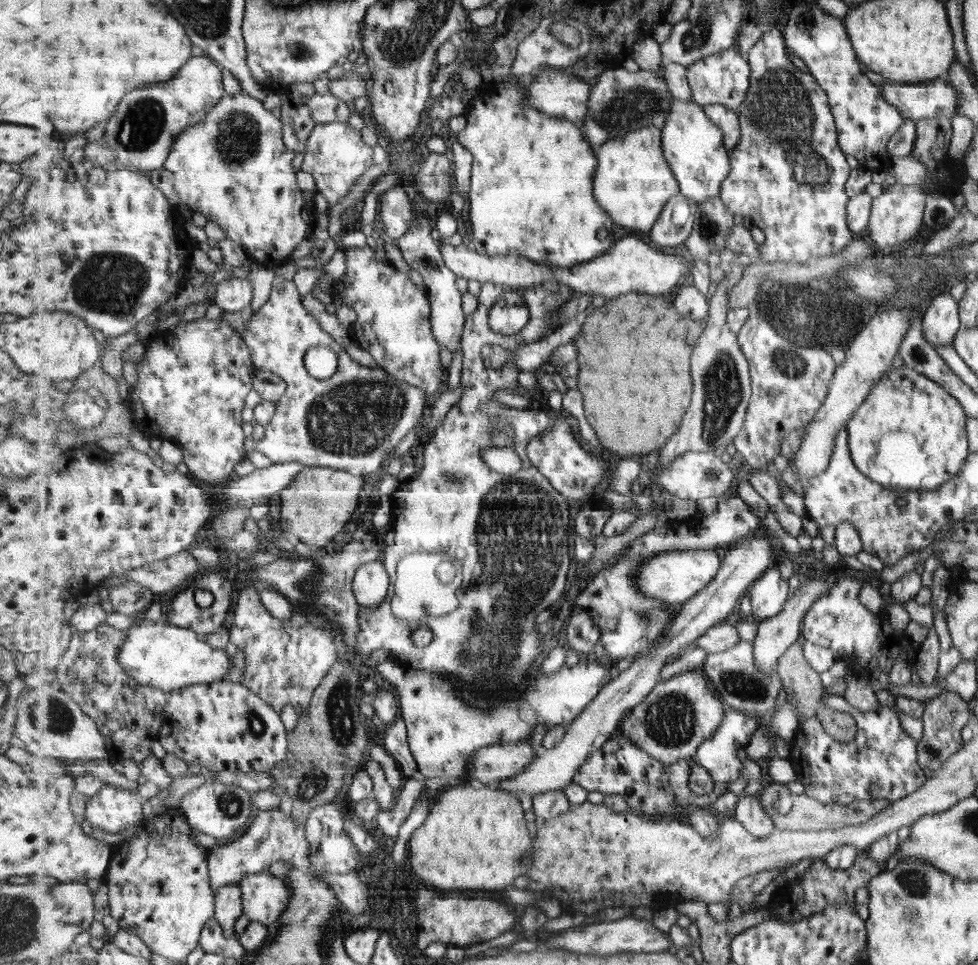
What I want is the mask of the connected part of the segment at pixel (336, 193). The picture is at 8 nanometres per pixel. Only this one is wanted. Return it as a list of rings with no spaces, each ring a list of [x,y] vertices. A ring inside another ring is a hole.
[[[345,123],[319,124],[309,136],[301,169],[311,174],[317,191],[326,198],[328,206],[337,204],[355,186],[359,176],[374,164],[374,148],[361,140],[361,132]]]

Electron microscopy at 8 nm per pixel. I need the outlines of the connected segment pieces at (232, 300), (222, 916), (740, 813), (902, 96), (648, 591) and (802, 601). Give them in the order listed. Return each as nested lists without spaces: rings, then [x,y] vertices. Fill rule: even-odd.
[[[232,276],[217,284],[214,303],[224,311],[237,312],[250,306],[253,297],[253,283],[249,278]]]
[[[232,885],[220,889],[216,895],[216,913],[214,916],[221,923],[225,937],[236,936],[235,924],[243,914],[243,896],[239,886]]]
[[[759,793],[745,795],[740,799],[735,809],[735,818],[753,837],[767,839],[776,829],[761,805]]]
[[[945,76],[921,86],[899,85],[885,82],[881,85],[883,102],[895,106],[901,116],[914,121],[931,117],[950,118],[956,113],[957,92],[949,86]]]
[[[701,549],[665,551],[641,563],[641,567],[635,571],[635,582],[645,596],[665,600],[678,608],[715,579],[721,569],[721,563],[721,558],[715,551]]]
[[[833,571],[827,572],[826,579],[815,578],[815,580],[809,580],[807,584],[803,584],[801,590],[797,592],[797,596],[787,600],[785,610],[782,611],[782,614],[779,614],[779,617],[771,618],[759,625],[756,638],[754,639],[755,660],[757,660],[757,668],[759,668],[763,674],[771,676],[773,672],[776,672],[779,658],[793,646],[793,643],[799,640],[799,636],[803,634],[802,624],[807,612],[811,606],[815,604],[815,601],[817,601],[819,597],[823,597],[824,594],[827,594],[831,588],[831,584],[828,582],[828,576],[832,573]]]

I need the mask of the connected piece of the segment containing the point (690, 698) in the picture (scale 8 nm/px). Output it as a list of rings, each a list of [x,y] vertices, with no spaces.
[[[698,668],[660,681],[641,704],[626,713],[621,731],[640,750],[645,750],[665,765],[672,765],[681,759],[692,760],[700,746],[713,738],[713,734],[725,720],[727,711],[725,703],[711,692],[711,687]]]

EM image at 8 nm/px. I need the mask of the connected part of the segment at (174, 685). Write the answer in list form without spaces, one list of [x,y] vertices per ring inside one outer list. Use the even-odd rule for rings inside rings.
[[[139,615],[135,625],[127,629],[127,637],[119,647],[119,662],[127,674],[141,684],[164,691],[177,691],[196,684],[223,680],[231,668],[229,654],[213,648],[195,630],[179,628],[164,618],[155,622]]]

